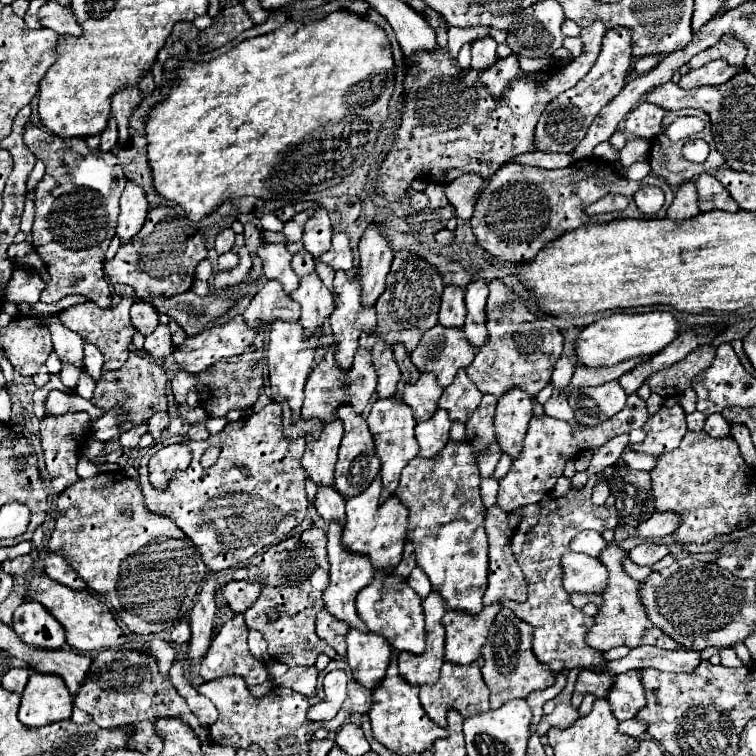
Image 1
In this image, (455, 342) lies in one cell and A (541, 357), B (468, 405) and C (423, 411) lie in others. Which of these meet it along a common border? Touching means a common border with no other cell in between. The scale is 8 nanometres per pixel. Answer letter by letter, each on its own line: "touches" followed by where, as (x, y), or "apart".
A: touches (472, 360)
B: touches (454, 377)
C: touches (435, 378)

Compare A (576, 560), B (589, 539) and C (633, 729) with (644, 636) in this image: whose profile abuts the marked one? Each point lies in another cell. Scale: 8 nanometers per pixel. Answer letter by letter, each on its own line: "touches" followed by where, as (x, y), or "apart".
A: touches (607, 573)
B: touches (602, 549)
C: apart

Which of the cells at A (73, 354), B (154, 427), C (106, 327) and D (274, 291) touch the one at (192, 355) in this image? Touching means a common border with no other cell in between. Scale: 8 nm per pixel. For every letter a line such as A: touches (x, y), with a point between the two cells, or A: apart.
A: apart
B: apart
C: apart
D: touches (252, 324)

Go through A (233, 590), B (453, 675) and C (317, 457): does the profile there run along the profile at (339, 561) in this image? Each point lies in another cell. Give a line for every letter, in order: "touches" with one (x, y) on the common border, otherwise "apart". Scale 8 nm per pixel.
A: apart
B: apart
C: apart

